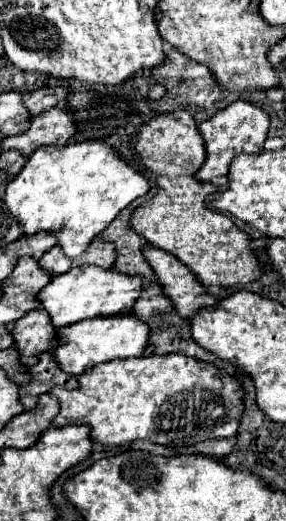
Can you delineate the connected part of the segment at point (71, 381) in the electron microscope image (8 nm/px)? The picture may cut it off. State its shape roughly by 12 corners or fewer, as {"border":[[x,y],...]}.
{"border":[[42,353],[20,387],[20,401],[34,409],[54,385],[74,389],[78,379],[64,373],[52,353]]}

